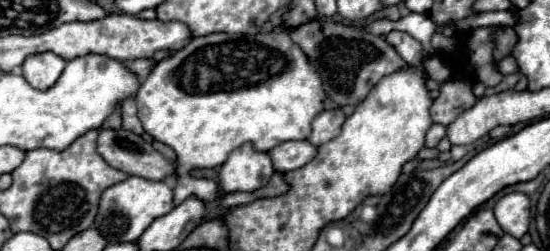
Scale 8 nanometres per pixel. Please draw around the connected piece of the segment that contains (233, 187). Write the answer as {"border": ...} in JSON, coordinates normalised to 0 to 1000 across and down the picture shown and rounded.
{"border":[[[456,570],[427,594],[398,681],[398,737],[409,769],[464,761],[493,713],[500,689],[489,610],[467,602]]]}

